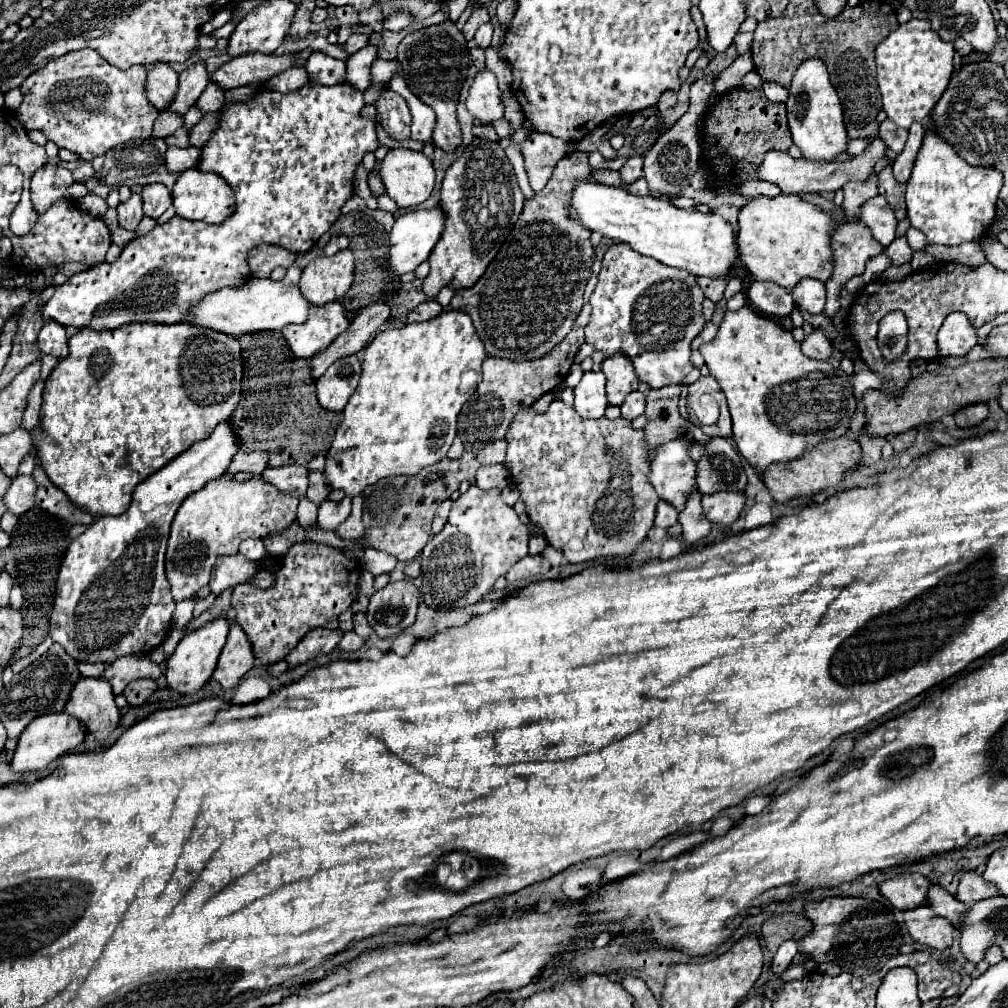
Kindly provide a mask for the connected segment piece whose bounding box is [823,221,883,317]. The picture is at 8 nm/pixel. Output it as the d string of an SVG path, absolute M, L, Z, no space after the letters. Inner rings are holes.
M863 221L839 225L833 235L835 269L827 285L825 315L833 317L839 311L839 289L855 275L865 271L865 263L883 251L881 243L873 239Z

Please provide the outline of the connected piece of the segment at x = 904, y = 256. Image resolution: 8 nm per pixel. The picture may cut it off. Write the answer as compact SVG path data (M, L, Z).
M897 237L887 249L885 253L891 257L893 265L903 265L903 263L909 263L911 257L913 257L913 249L909 247L907 239L905 237Z

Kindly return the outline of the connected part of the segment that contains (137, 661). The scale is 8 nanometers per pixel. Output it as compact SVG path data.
M127 655L127 657L119 657L115 663L111 663L105 671L105 679L111 683L113 693L121 695L123 689L135 681L135 679L159 679L163 675L161 667L157 663L153 663L147 655Z

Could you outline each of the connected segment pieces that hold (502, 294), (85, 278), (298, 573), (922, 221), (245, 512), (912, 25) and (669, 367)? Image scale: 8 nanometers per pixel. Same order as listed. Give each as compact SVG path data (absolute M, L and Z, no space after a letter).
M575 151L559 161L547 187L525 201L523 213L519 215L513 231L507 235L503 247L499 249L495 261L487 267L483 277L473 287L459 289L451 299L453 309L463 309L471 315L475 331L479 331L479 339L483 339L485 351L491 357L529 361L551 353L553 347L559 345L571 331L573 321L583 309L583 289L587 285L587 279L591 277L595 249L589 241L591 233L587 231L587 227L579 227L579 223L575 223L575 219L567 215L571 207L571 191L577 179L595 181L593 167L589 165L589 155L583 151Z
M345 81L331 87L307 83L291 93L263 89L249 101L225 103L219 113L219 125L201 149L199 171L217 173L231 185L237 197L235 215L221 225L181 217L173 217L165 225L155 225L151 233L135 237L125 245L115 263L99 263L89 271L73 275L67 283L57 285L53 297L43 307L43 321L53 319L59 325L77 329L117 329L143 321L181 323L189 309L207 293L221 287L237 287L249 279L247 253L253 247L269 243L296 254L311 251L319 237L337 221L345 201L353 197L355 169L361 165L365 153L373 153L379 147L375 121L359 115L363 107L363 93Z
M297 543L285 555L281 567L275 571L275 585L259 589L243 583L233 589L231 605L237 609L235 623L251 641L253 653L263 667L269 667L287 657L287 653L317 627L335 629L341 611L351 607L357 597L359 565L349 561L343 551L319 545Z
M927 131L913 175L907 181L907 217L915 229L927 235L931 245L961 245L987 233L995 219L995 203L1001 187L1003 175L999 171L969 165L949 143Z
M223 475L223 479L213 479L197 493L191 493L173 519L167 547L167 579L175 601L195 597L209 583L215 559L235 555L241 541L285 531L297 517L297 503L299 495L283 495L261 475L253 475L247 481Z
M909 19L907 23L899 25L877 45L877 85L883 97L883 111L897 127L909 129L913 123L927 119L931 107L935 107L939 95L943 95L949 85L953 55L953 43L941 41L929 23L919 19Z
M615 243L615 245L611 245L611 247L607 249L607 253L605 253L605 257L603 257L603 269L601 269L601 273L599 273L599 283L597 283L597 287L595 287L595 291L593 291L591 299L589 299L589 303L591 303L591 319L589 319L589 325L585 327L585 341L591 343L597 351L601 351L601 353L605 355L605 359L607 359L607 357L613 357L615 353L627 355L627 357L631 359L633 367L635 367L637 379L639 379L639 381L645 381L651 389L659 389L659 387L667 387L667 385L673 385L673 383L681 383L683 377L685 377L687 373L691 373L691 369L693 369L693 365L691 365L691 361L689 361L689 357L691 357L691 347L689 347L689 345L691 345L691 341L699 335L699 331L701 331L703 325L705 325L705 319L703 319L703 313L701 313L701 303L703 303L703 299L705 299L705 295L703 295L703 291L701 291L699 285L697 285L697 277L691 275L689 271L675 269L675 267L667 267L667 265L655 261L653 257L639 255L639 253L635 253L631 247L627 247L627 243Z

